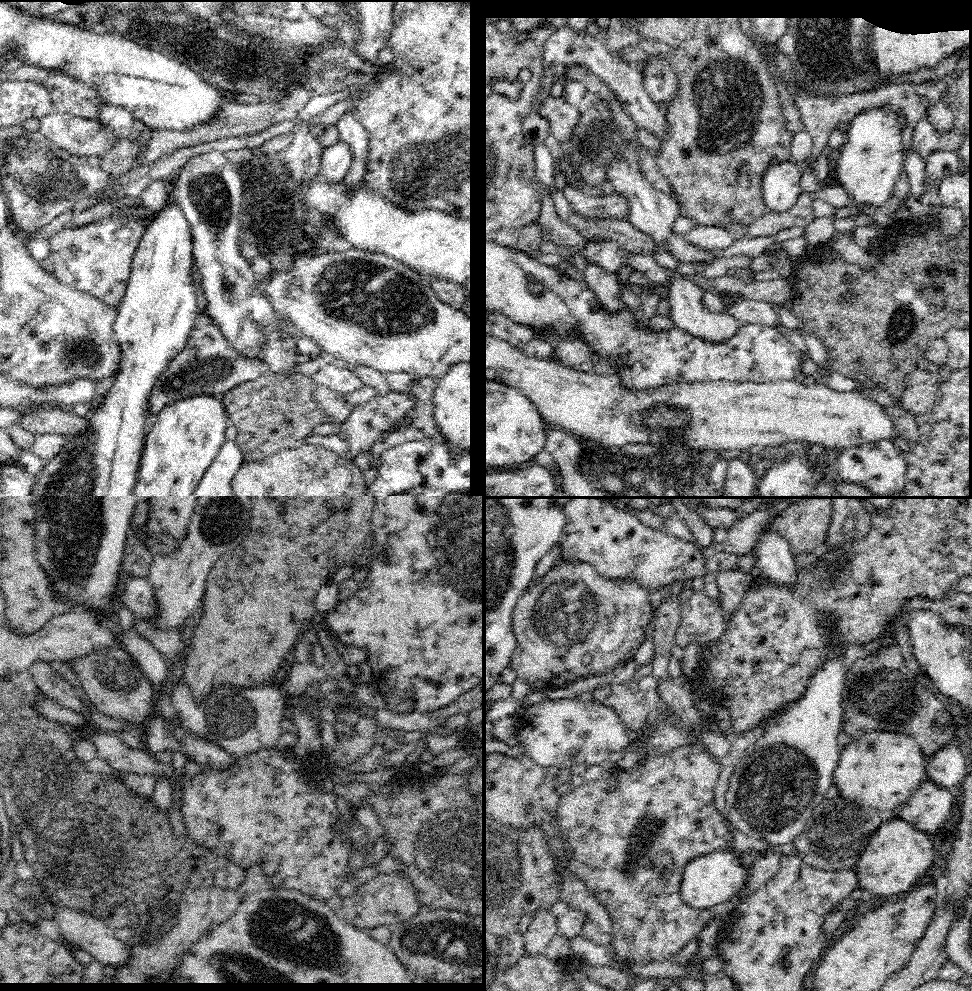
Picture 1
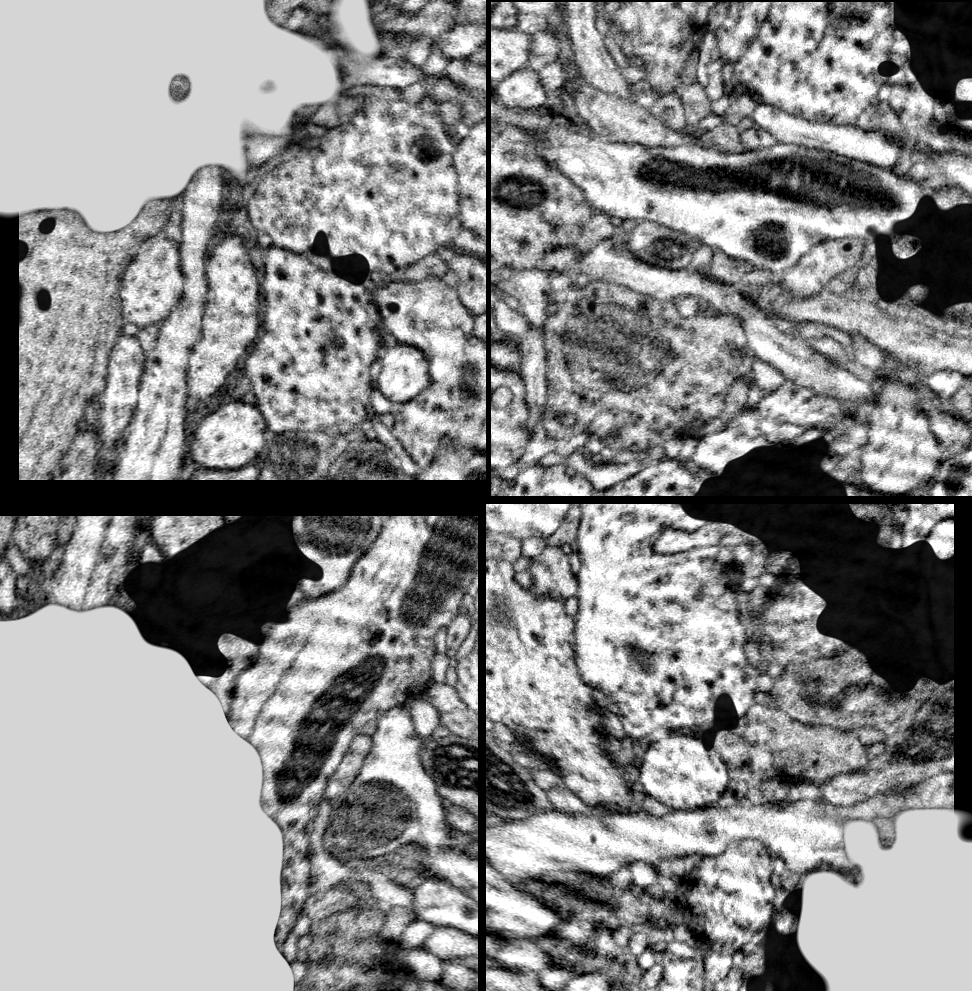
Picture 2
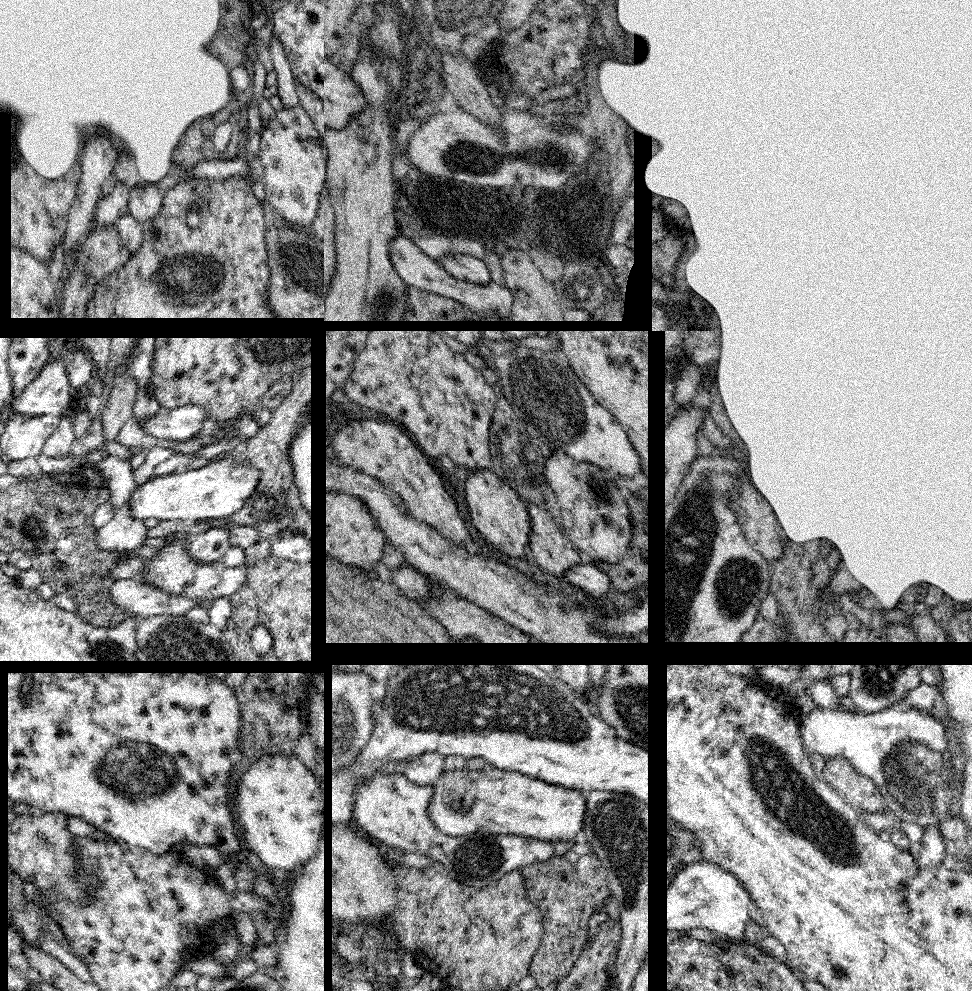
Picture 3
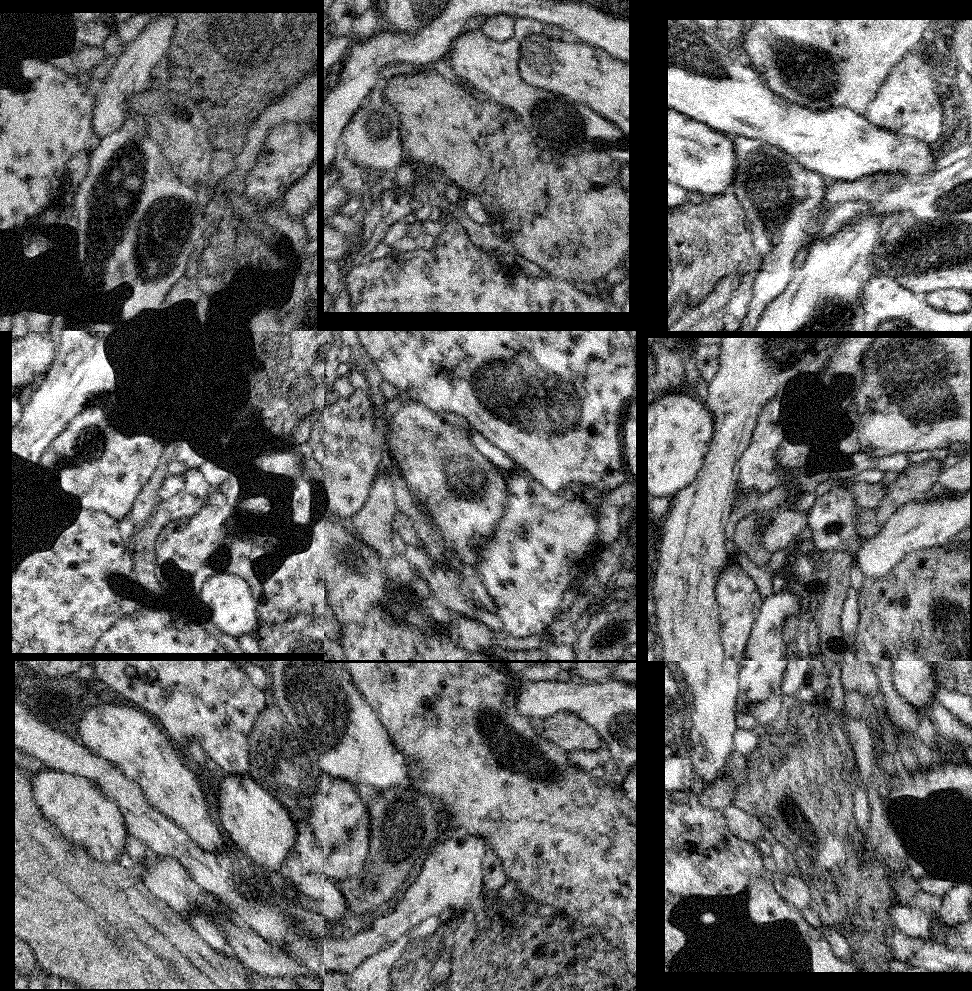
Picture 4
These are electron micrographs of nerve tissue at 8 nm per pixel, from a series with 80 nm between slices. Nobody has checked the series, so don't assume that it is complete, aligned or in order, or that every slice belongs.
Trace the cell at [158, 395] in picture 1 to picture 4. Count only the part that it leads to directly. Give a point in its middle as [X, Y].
[783, 197]

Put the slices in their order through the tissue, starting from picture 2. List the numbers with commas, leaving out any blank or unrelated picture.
2, 3, 4, 1

